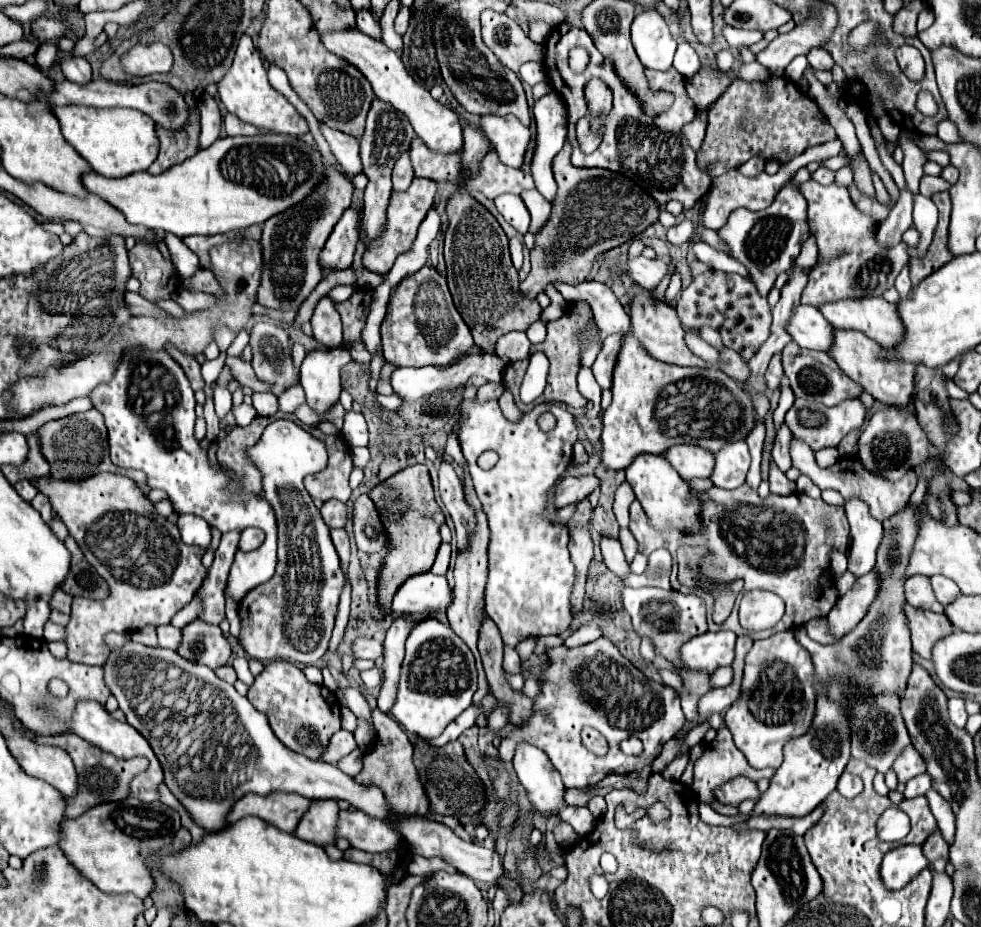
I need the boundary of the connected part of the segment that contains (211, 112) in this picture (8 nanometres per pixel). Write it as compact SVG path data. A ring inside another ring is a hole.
M208 94L202 96L200 104L198 104L198 110L200 110L200 124L202 124L202 132L200 132L200 138L198 138L198 144L200 148L208 148L220 134L220 126L222 126L222 118L220 118L220 110L214 102L214 98L210 98Z

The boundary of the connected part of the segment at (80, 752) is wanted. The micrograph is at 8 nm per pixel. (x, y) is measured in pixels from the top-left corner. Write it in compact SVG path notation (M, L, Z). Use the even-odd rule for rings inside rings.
M58 734L58 736L36 736L38 742L44 742L44 744L58 744L60 748L64 748L76 770L78 770L78 778L80 778L80 790L78 794L68 802L68 810L70 810L70 816L76 818L78 814L86 812L88 808L92 808L94 804L102 804L102 802L118 802L118 800L124 800L128 796L128 784L130 780L142 772L148 764L146 764L146 758L132 758L132 760L118 760L116 756L92 746L90 742L82 740L80 736L76 734Z

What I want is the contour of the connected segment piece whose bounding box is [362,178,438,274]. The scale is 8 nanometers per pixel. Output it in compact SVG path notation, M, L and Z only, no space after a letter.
M414 178L410 188L406 192L394 192L392 198L390 198L390 204L388 204L388 222L386 222L386 232L368 246L362 256L363 266L377 274L388 274L390 268L394 266L396 258L404 252L408 252L416 240L416 232L418 232L418 226L422 224L422 220L426 218L428 210L432 208L434 204L434 196L436 196L436 190L438 190L438 184L430 178Z

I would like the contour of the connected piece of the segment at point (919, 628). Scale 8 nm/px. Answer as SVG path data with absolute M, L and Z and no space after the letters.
M904 604L904 616L908 620L912 650L922 658L930 658L930 650L936 640L950 634L952 626L944 614L934 614L930 610L920 610L910 604Z

